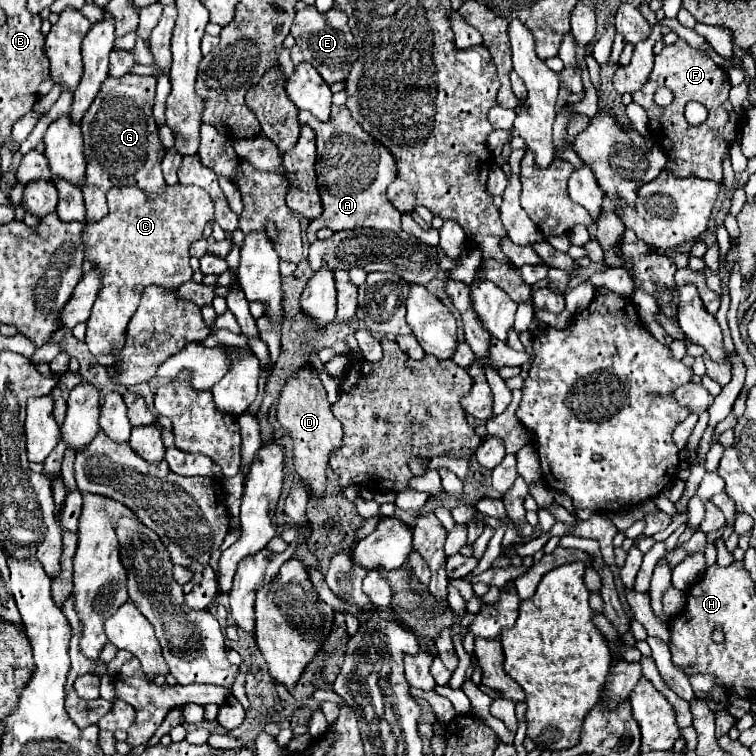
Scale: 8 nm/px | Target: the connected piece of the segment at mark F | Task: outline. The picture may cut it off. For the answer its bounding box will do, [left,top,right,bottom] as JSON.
[633,39,745,181]

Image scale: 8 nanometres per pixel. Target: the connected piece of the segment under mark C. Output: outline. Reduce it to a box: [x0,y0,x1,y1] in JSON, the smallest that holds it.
[83,185,213,355]

